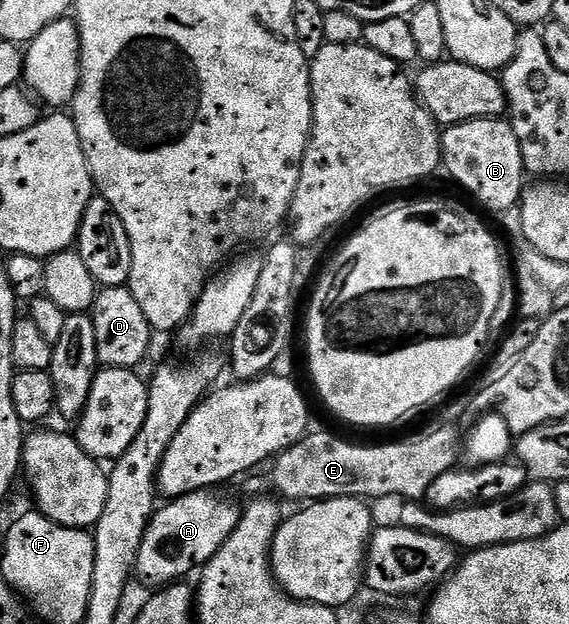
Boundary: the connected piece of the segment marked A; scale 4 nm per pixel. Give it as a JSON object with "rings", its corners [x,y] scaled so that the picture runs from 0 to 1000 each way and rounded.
{"rings":[[[362,784],[359,787],[339,787],[332,793],[318,793],[311,800],[297,800],[288,809],[278,811],[269,822],[269,833],[262,837],[258,854],[251,861],[251,873],[244,880],[244,893],[241,894],[241,907],[237,910],[243,923],[250,921],[262,934],[276,934],[269,938],[295,938],[306,931],[323,929],[325,921],[344,917],[360,907],[364,899],[371,899],[371,893],[378,893],[378,886],[385,886],[385,880],[399,867],[399,861],[406,861],[406,854],[413,854],[413,841],[420,841],[424,833],[425,814],[415,813],[402,800],[381,793],[380,785]]]}

